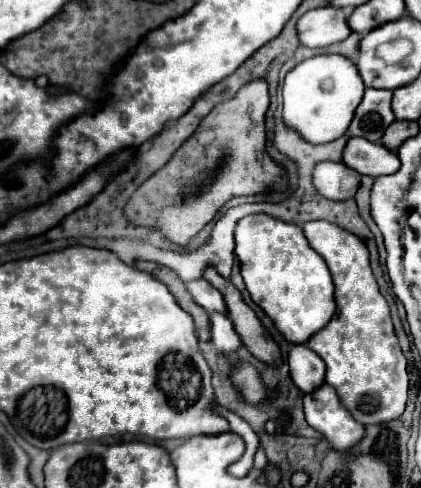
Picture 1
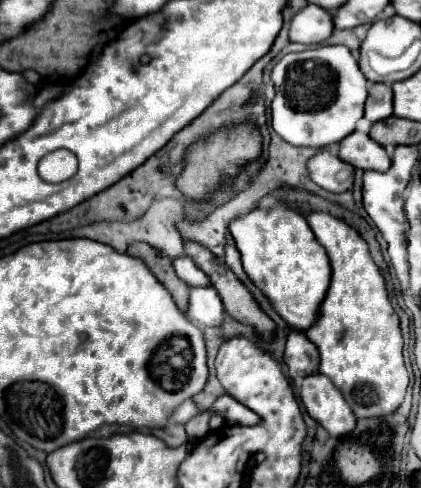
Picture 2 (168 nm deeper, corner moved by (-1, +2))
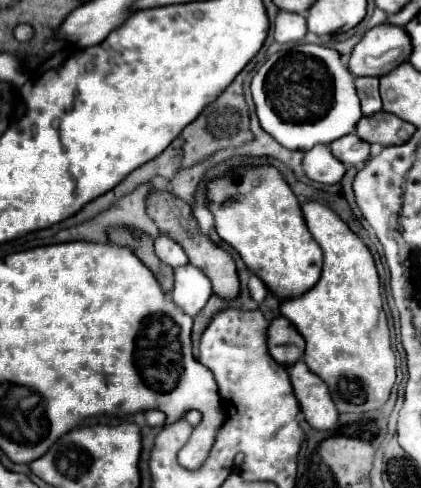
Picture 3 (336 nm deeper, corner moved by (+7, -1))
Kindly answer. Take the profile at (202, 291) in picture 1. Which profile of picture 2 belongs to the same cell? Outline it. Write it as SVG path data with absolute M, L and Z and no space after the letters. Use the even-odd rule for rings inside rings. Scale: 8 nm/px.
M180 256L174 260L174 270L176 274L188 284L188 286L206 286L210 284L208 276L194 264L194 260L190 256Z

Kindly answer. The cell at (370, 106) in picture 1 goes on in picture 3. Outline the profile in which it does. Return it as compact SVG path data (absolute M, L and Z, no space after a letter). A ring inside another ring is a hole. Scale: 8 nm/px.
M358 77L356 79L358 97L362 101L362 113L368 117L382 109L380 93L378 93L378 79L376 77Z

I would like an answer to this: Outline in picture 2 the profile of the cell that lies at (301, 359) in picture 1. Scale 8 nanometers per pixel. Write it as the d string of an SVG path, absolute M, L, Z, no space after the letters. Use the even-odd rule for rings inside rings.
M292 330L284 350L284 362L288 366L290 378L304 378L308 374L316 374L320 366L320 356L316 346L306 338L304 332Z

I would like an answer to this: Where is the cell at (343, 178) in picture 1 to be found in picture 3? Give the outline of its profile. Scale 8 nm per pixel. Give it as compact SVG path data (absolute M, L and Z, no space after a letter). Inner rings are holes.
M316 145L310 151L304 153L304 173L310 181L322 183L322 185L336 185L340 183L346 167L334 159L328 145Z

